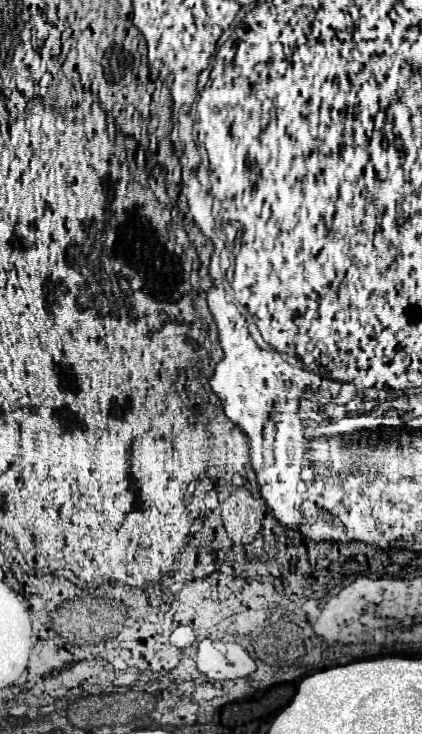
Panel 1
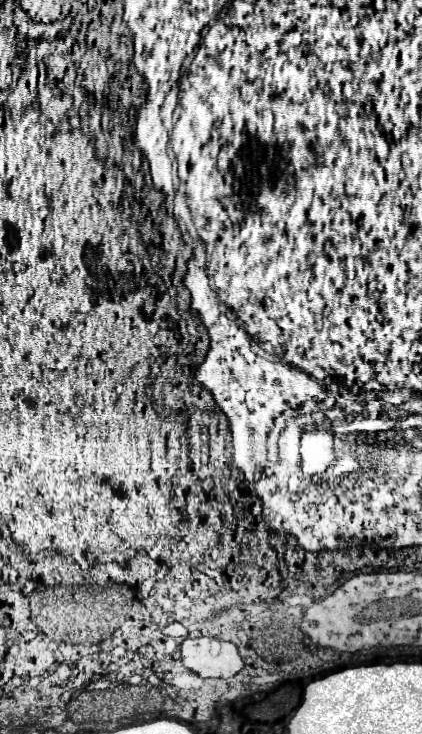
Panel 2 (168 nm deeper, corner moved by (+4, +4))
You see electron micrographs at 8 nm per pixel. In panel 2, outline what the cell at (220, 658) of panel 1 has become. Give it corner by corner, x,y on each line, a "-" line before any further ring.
196,637
184,639
182,647
182,663
190,671
200,677
234,677
244,661
238,653
238,647
228,641
220,641
214,637

